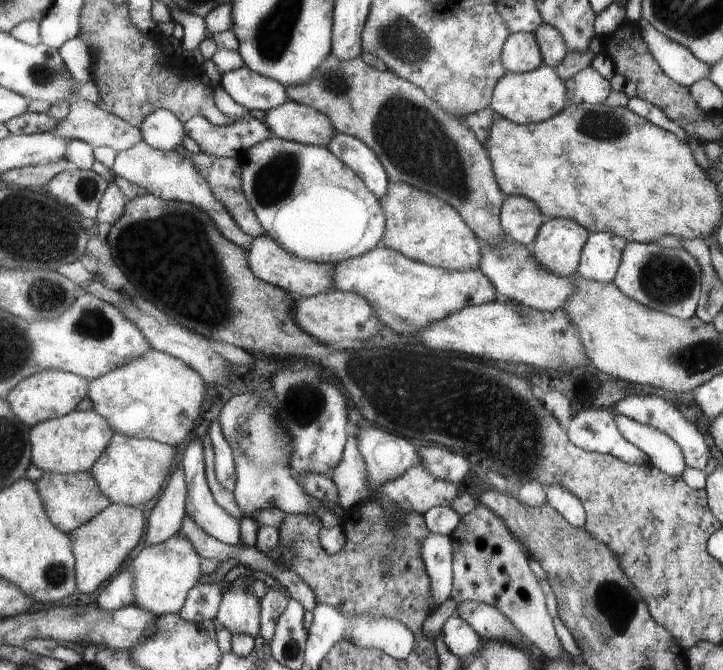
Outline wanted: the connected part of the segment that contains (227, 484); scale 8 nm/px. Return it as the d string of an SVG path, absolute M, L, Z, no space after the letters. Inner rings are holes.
M219 418L212 421L208 428L208 434L214 447L216 478L226 490L234 492L236 479L238 478L235 470L235 457L231 444L228 444L227 437L224 436Z

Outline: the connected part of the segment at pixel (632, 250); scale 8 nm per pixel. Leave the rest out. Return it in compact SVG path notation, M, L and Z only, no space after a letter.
M629 242L613 281L628 298L680 319L690 319L695 315L702 294L702 269L696 257L686 250L656 243Z

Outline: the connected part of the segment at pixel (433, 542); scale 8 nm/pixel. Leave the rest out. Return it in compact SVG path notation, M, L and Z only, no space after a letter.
M430 531L420 544L420 556L431 577L430 598L439 607L452 596L454 557L450 537Z

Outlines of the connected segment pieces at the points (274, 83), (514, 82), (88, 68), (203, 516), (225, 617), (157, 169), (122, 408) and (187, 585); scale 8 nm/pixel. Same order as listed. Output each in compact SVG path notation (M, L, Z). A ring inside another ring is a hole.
M246 66L223 73L221 86L238 104L252 112L266 113L288 100L285 85L270 76L262 76Z
M540 65L525 73L507 72L496 84L490 108L518 124L544 122L568 105L567 85L549 65Z
M79 33L66 40L60 46L59 53L64 59L64 64L68 66L69 72L78 82L93 80L92 58L88 46L82 42Z
M200 437L190 440L187 445L184 446L184 452L182 452L181 460L182 470L184 470L184 476L186 476L187 484L187 515L206 532L216 538L220 542L238 546L240 544L240 521L234 516L230 516L226 510L222 510L216 501L214 500L212 491L208 486L205 462L203 457L203 442Z
M253 574L240 575L223 593L215 620L233 635L248 634L255 638L260 637L260 600L246 586L254 579Z
M142 140L126 150L113 153L113 159L109 166L112 172L116 174L116 177L125 178L145 188L148 193L160 197L162 200L180 201L203 209L215 221L216 228L228 240L240 245L243 249L250 250L254 237L242 232L242 228L240 228L239 224L236 224L236 220L226 210L226 206L213 195L208 182L198 174L198 170L194 168L194 164L192 164L192 160L188 156L178 153L175 149L164 151L152 148L150 144Z
M148 350L140 358L130 360L126 366L115 368L104 376L90 380L87 397L94 404L94 411L108 421L115 433L136 436L139 439L159 440L161 443L178 447L178 442L184 440L192 430L192 424L198 418L200 406L204 402L206 384L202 377L200 374L198 380L196 369L192 370L190 366L186 366L184 360L174 358L171 354L162 354L162 351Z
M177 534L156 546L142 546L141 551L128 566L128 570L132 570L134 574L134 580L132 580L134 605L156 616L178 614L188 592L202 578L203 565L200 562L202 562L202 556L196 552L195 545Z

